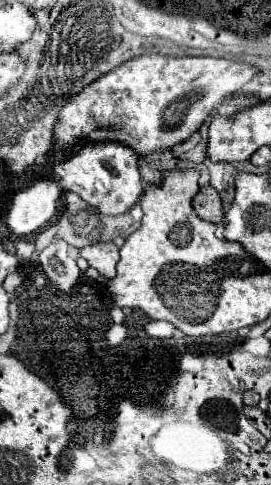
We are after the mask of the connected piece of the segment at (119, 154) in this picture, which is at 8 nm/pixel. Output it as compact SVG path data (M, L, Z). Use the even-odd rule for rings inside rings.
M88 142L72 158L58 162L50 174L62 190L78 194L90 206L96 206L102 214L118 216L128 212L142 196L142 182L136 160L138 154L132 152L130 146L122 146L120 142Z

